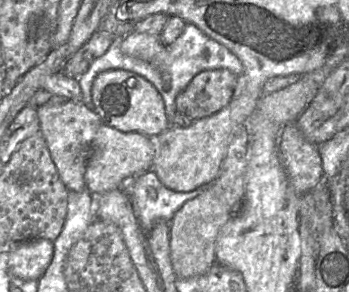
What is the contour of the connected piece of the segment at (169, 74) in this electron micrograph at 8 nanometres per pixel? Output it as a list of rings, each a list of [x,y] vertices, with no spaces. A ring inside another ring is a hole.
[[[187,23],[182,34],[171,44],[163,48],[159,55],[159,65],[153,66],[152,69],[133,68],[138,75],[148,80],[160,93],[164,105],[165,112],[169,122],[172,125],[176,111],[176,98],[187,87],[189,82],[200,72],[214,69],[227,69],[236,76],[240,76],[240,64],[236,62],[238,58],[229,51],[225,46],[208,37],[198,27]],[[209,43],[215,46],[217,52],[220,52],[219,59],[208,57],[207,51],[203,49],[209,48]]]

